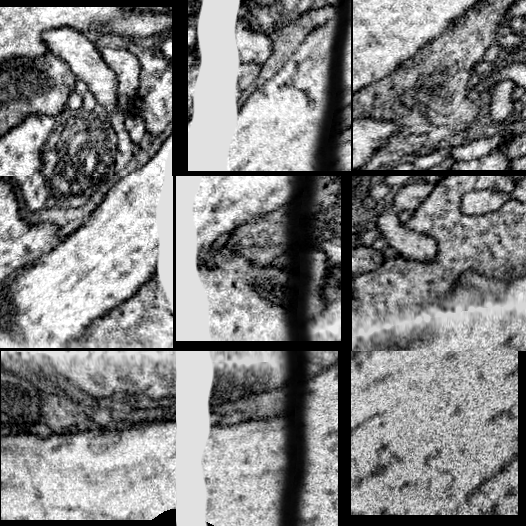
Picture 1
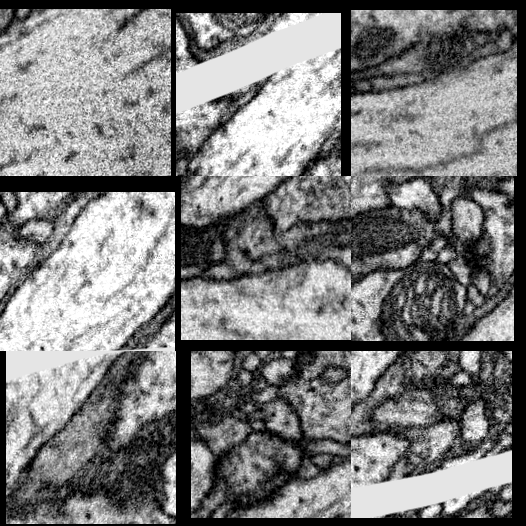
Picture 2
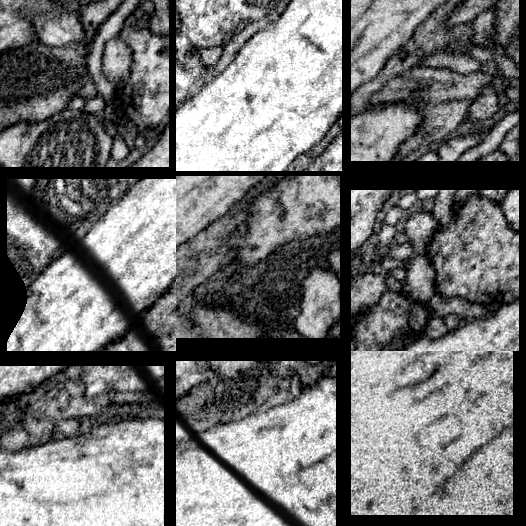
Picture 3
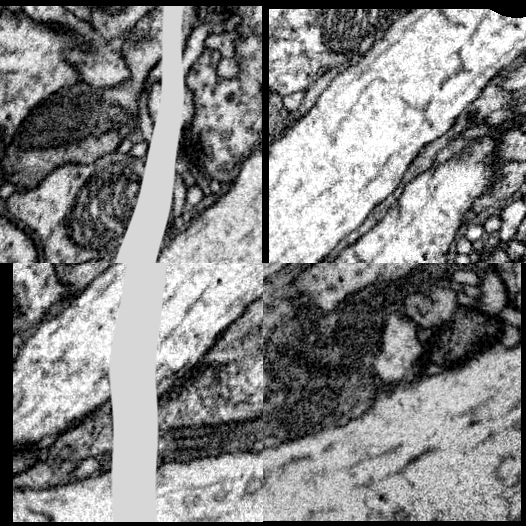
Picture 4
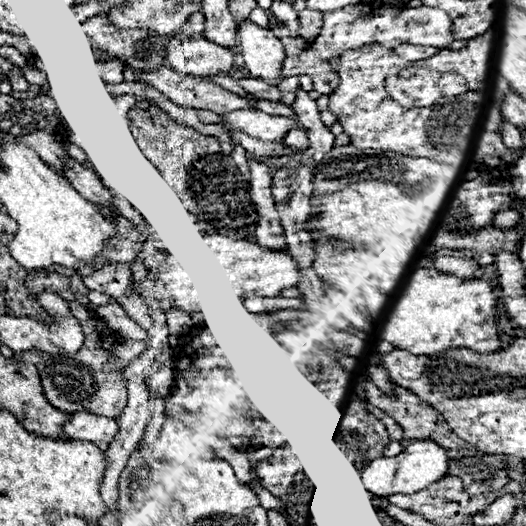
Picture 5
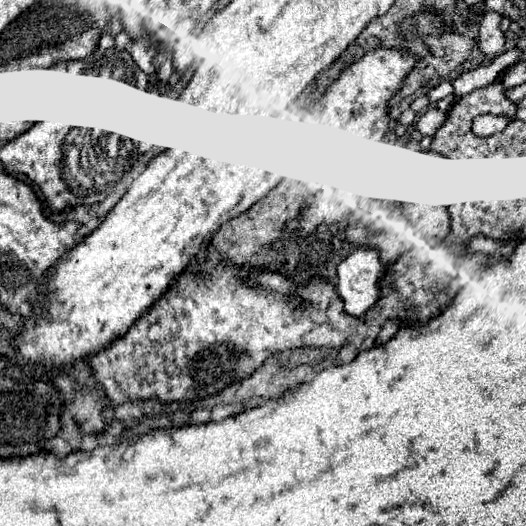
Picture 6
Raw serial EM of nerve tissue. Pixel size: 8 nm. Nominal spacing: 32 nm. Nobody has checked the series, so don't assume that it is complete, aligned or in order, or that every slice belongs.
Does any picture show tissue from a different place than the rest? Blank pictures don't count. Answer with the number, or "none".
5

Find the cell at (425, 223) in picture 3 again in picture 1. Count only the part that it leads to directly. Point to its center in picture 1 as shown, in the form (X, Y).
(410, 200)

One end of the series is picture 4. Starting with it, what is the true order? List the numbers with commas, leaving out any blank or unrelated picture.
4, 3, 2, 6, 1

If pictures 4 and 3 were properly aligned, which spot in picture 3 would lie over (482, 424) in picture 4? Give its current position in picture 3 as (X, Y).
(402, 391)

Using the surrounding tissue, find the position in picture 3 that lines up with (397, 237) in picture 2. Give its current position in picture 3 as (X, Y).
(45, 80)

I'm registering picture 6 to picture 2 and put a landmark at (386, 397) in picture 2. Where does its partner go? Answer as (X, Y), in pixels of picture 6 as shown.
(404, 13)

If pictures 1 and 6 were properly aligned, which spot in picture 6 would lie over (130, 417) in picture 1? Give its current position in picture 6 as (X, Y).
(144, 428)

